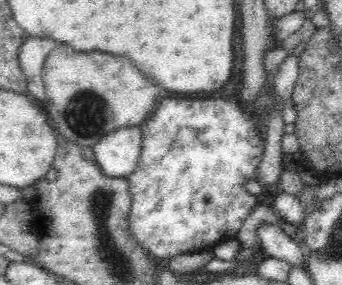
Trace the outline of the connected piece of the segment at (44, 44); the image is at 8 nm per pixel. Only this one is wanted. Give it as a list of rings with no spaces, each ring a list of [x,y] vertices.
[[[28,37],[21,46],[18,60],[27,78],[27,93],[43,107],[46,93],[42,82],[42,66],[46,57],[56,48],[56,42],[50,38]]]

